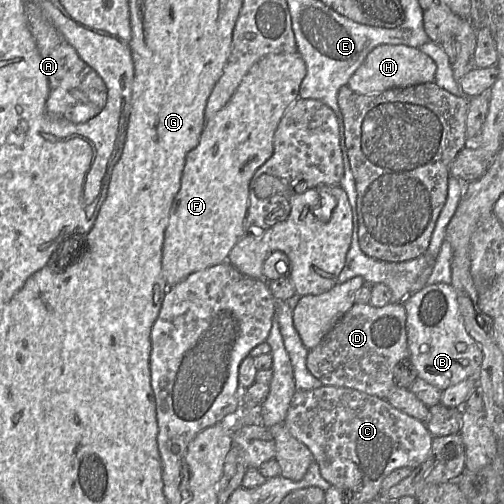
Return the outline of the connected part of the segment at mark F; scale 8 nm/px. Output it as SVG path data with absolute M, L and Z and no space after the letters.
M299 52L269 54L251 67L228 103L205 123L199 143L186 155L180 189L172 203L164 233L162 274L169 287L196 271L226 262L232 248L245 235L250 181L272 156L275 131L286 110L299 97L306 73Z

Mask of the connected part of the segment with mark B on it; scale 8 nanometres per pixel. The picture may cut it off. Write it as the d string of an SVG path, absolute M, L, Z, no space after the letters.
M451 284L426 285L404 299L410 361L418 378L444 391L467 378L476 378L482 364L480 345L467 333L457 295Z

